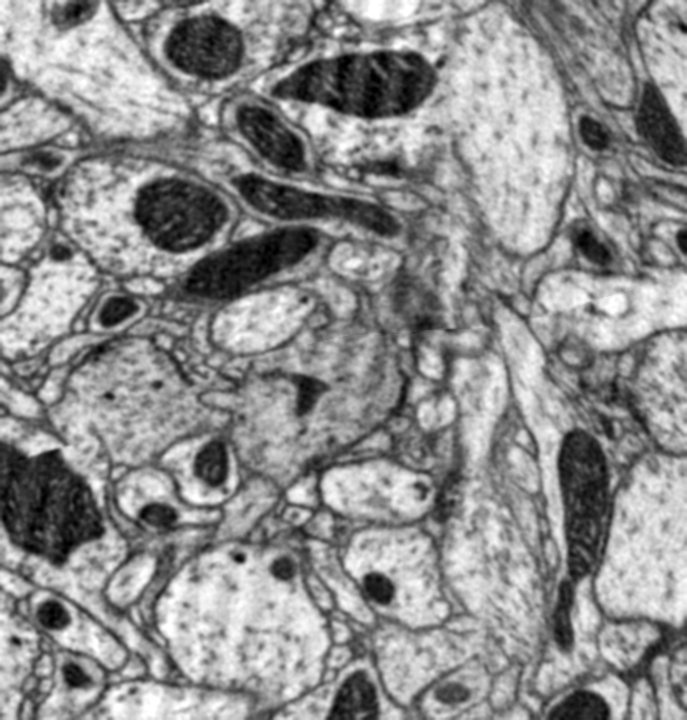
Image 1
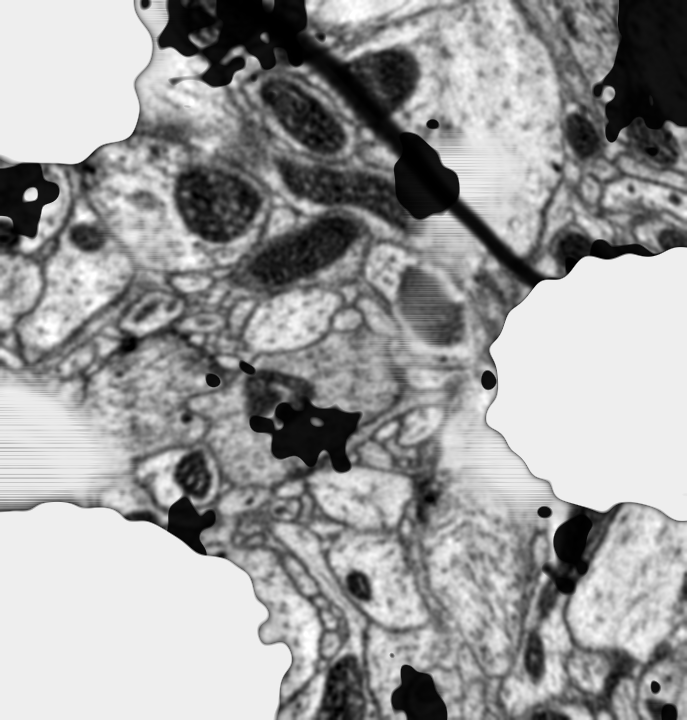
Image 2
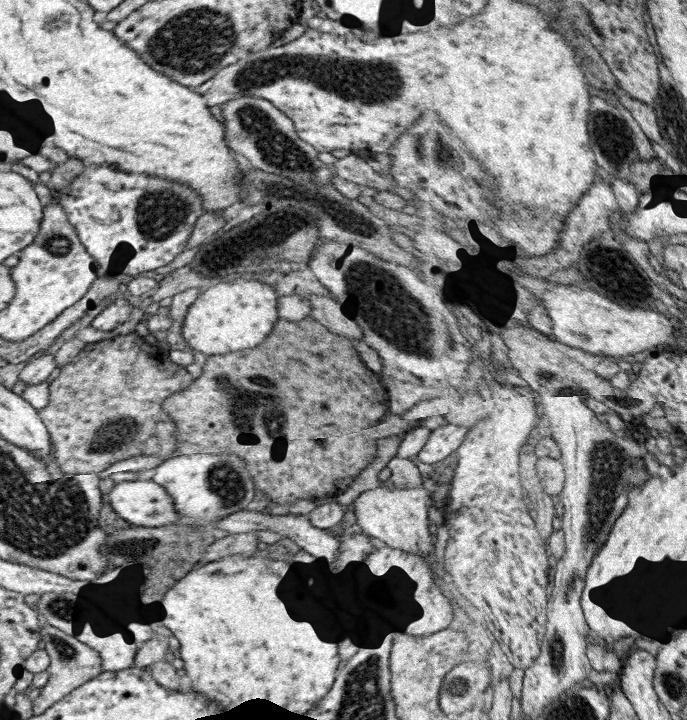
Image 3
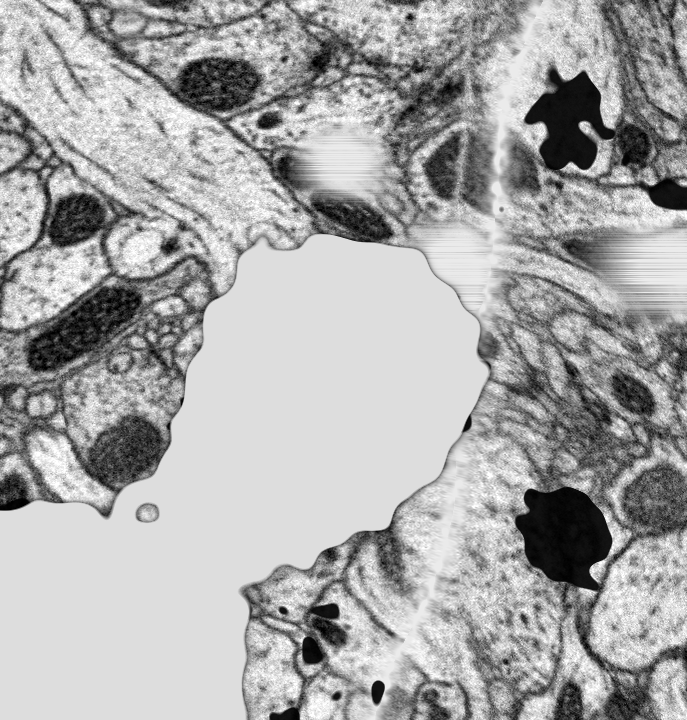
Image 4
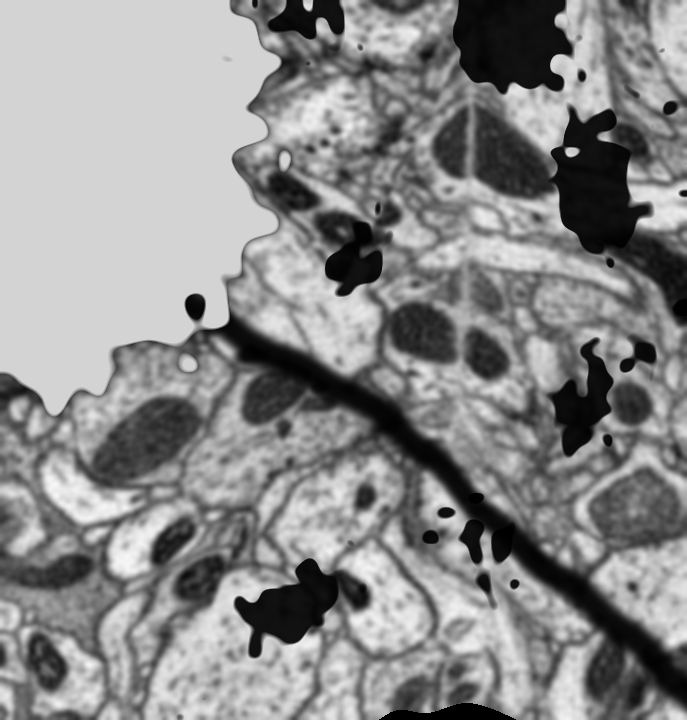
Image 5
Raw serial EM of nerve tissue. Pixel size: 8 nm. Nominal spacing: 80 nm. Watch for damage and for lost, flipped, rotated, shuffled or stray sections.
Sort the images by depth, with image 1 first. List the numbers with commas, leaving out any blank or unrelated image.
1, 2, 3, 4, 5

